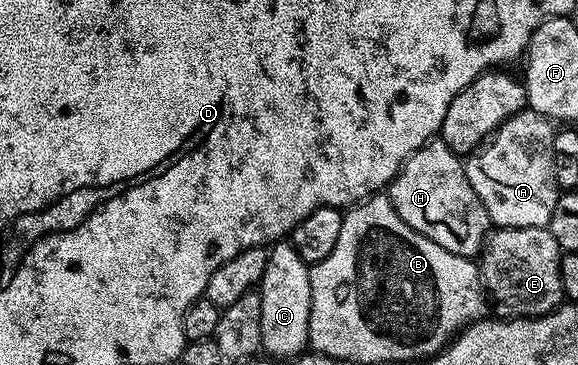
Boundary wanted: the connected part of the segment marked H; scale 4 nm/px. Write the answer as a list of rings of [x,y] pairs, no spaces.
[[[439,138],[421,146],[403,164],[403,169],[391,179],[389,199],[399,217],[413,230],[458,256],[478,257],[493,228],[481,198],[477,198],[477,190],[469,182],[460,153]]]

